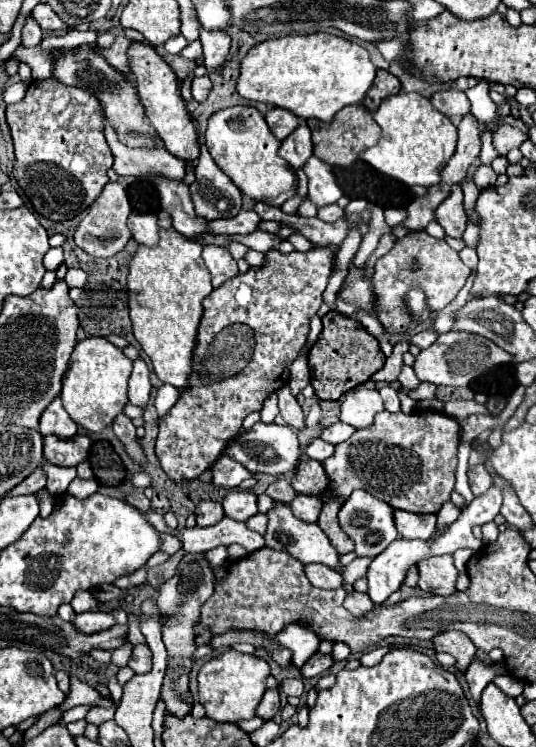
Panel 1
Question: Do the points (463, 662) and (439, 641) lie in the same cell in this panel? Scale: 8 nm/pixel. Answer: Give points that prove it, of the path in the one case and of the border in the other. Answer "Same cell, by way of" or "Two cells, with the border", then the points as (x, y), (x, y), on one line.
Same cell, by way of (463, 660)

